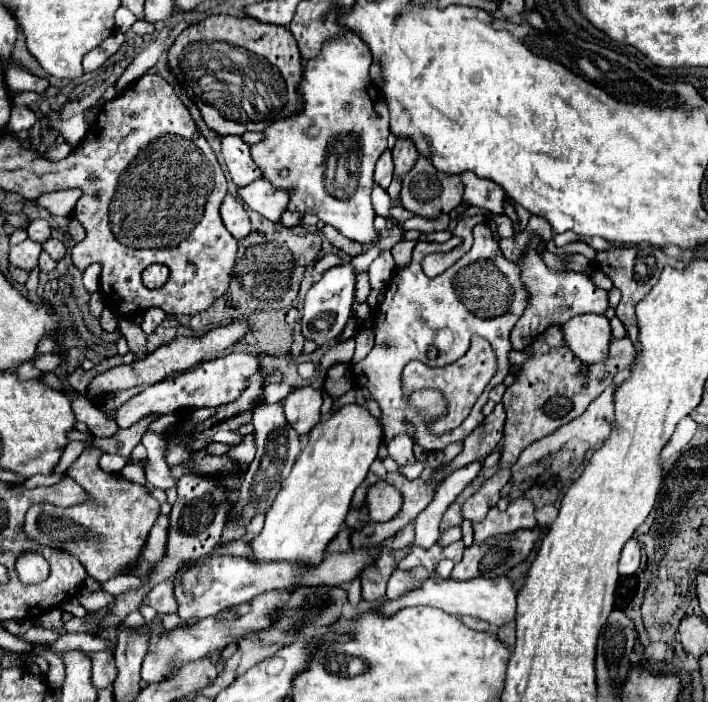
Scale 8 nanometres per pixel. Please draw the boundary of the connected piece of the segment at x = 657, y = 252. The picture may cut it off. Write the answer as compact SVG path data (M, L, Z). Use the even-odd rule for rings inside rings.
M633 245L633 247L611 247L609 251L597 251L593 263L613 281L613 287L621 291L621 301L615 309L617 317L623 321L627 335L633 343L637 343L637 321L635 321L635 305L649 293L649 289L657 283L661 269L665 265L671 265L675 269L683 269L683 263L675 257L667 257L659 247L649 247L649 245Z

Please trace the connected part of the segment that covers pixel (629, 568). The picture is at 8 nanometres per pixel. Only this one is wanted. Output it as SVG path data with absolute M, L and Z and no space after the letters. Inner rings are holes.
M629 539L623 547L623 553L621 553L619 573L621 575L633 575L639 567L639 559L641 559L641 545L637 543L637 539Z

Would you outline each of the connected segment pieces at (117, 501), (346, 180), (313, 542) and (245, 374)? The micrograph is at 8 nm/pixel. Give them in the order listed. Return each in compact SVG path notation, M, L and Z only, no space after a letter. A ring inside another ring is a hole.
M85 447L85 451L67 471L67 475L75 479L77 485L81 485L81 489L89 495L87 501L71 507L57 507L43 501L31 505L25 517L25 533L31 539L51 549L75 555L87 569L87 575L95 577L99 583L115 577L121 569L135 563L155 519L159 517L161 507L143 485L131 483L117 473L105 473L99 467L101 455L103 453L97 447Z
M345 31L331 37L321 47L321 53L305 63L305 73L299 85L303 111L271 123L263 131L263 141L251 145L251 157L261 169L261 177L265 177L275 189L289 193L289 211L315 213L323 223L333 225L339 233L345 233L345 237L359 243L377 241L377 231L373 227L375 211L371 207L373 171L377 159L387 149L389 137L389 111L381 91L369 77L371 63L371 51L357 35ZM281 169L289 171L285 179L279 177Z
M345 405L337 413L333 413L327 421L317 423L309 433L307 447L301 451L299 459L295 461L289 477L281 483L281 491L277 493L267 513L261 533L249 543L251 545L249 557L253 561L289 561L305 567L319 565L325 557L325 549L329 541L345 525L345 515L349 511L353 493L367 477L367 471L377 457L381 441L383 441L381 425L367 409L361 409L359 405Z
M237 351L225 353L217 359L203 361L201 365L197 365L181 375L177 373L173 377L167 377L165 381L159 381L159 383L147 387L139 395L131 397L125 405L115 409L113 419L117 421L117 425L121 429L127 429L151 413L167 415L167 413L173 413L177 409L183 409L183 407L217 407L217 405L233 403L241 395L241 391L249 385L249 377L257 371L261 371L259 357L255 357L251 353L237 353Z

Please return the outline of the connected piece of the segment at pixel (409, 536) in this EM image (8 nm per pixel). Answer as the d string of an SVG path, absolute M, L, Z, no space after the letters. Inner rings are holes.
M411 521L411 531L399 531L397 535L395 535L395 551L397 549L403 549L403 547L409 547L409 545L413 545L413 541L415 541L415 527L413 527L413 521Z

